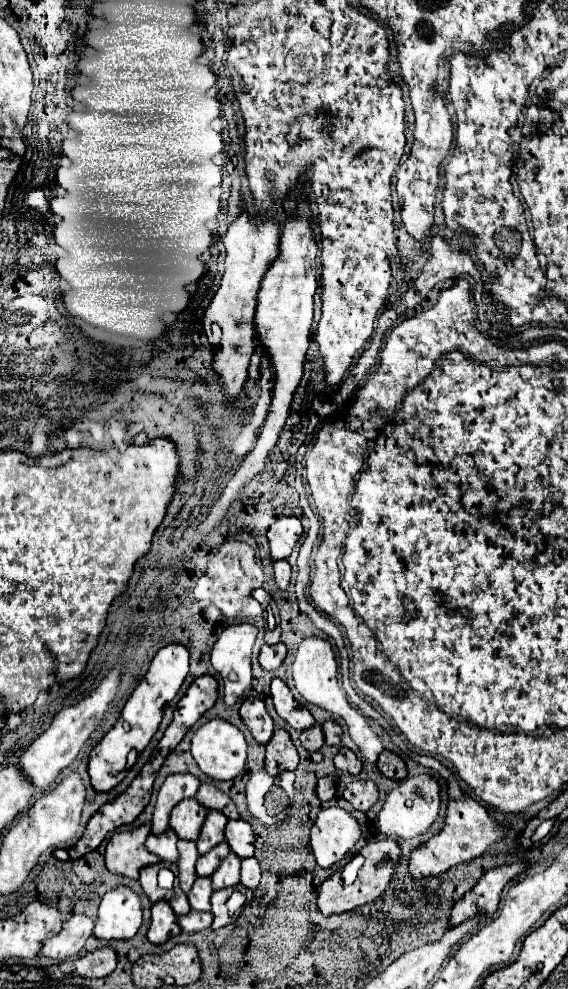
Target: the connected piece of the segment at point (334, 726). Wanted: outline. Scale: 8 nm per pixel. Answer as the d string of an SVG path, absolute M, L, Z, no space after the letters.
M327 720L327 722L323 722L321 724L321 728L323 728L323 736L325 736L325 744L329 744L329 746L335 746L335 744L339 744L341 742L341 726L337 724L337 722L333 722L333 720Z

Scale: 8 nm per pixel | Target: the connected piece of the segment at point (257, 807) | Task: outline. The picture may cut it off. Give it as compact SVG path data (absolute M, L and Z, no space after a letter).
M265 770L253 774L247 780L247 806L249 806L249 814L253 818L257 818L263 826L271 826L277 824L281 820L285 820L285 812L277 814L277 816L269 816L267 808L265 808L265 794L273 788L273 786L281 786L283 784L283 776L269 776Z

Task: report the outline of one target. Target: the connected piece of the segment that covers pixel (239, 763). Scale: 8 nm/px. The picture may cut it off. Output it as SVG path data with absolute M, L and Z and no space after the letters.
M215 718L215 720L209 720L207 724L203 724L195 732L195 736L191 740L191 754L193 754L195 762L199 764L201 772L207 774L209 778L213 778L213 780L233 780L243 772L245 756L247 756L247 742L245 742L245 736L239 728L235 728L227 720Z

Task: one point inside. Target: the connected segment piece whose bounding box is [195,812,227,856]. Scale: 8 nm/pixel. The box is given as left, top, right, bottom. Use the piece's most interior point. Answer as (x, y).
(211, 834)

